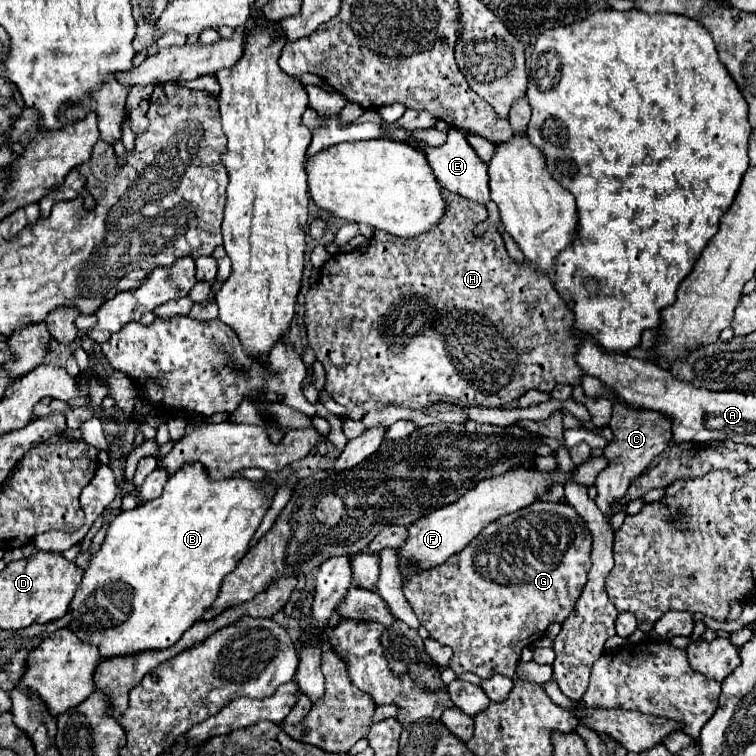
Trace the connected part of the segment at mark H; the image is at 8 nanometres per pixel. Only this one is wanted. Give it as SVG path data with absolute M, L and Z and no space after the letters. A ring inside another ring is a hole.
M446 191L444 197L448 201L448 213L442 217L442 221L438 223L436 229L432 229L424 235L418 235L414 239L398 239L398 237L390 237L390 233L376 231L372 237L372 243L366 249L334 253L320 269L320 281L310 287L310 291L306 295L306 315L304 315L304 323L308 329L308 345L316 351L316 359L324 365L324 371L326 371L326 387L324 389L336 403L340 403L344 407L358 403L364 411L380 409L384 403L396 403L398 407L406 407L406 409L422 409L436 401L450 401L450 403L458 403L464 407L472 407L472 405L502 407L502 405L518 399L520 395L524 395L528 389L552 391L552 387L558 383L566 383L566 385L580 383L582 371L574 361L574 351L578 350L579 341L571 334L575 320L574 311L558 295L550 277L546 273L542 277L540 271L536 267L532 267L530 263L516 265L508 257L502 235L496 229L488 229L482 237L474 235L474 227L478 223L486 221L486 217L488 217L486 207L472 203L470 199L450 193L450 191ZM398 303L400 303L400 325L402 325L400 327L400 345L388 345L386 331L384 331L386 319Z

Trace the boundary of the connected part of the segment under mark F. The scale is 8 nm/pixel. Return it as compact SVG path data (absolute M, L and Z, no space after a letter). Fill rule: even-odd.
M604 455L600 457L588 457L582 465L578 465L572 471L562 471L556 469L554 473L542 473L534 467L526 469L526 467L514 467L504 475L498 477L490 477L490 479L482 479L474 489L466 491L464 497L460 497L458 501L454 501L454 505L444 505L442 509L436 509L424 517L420 517L416 523L412 523L408 527L408 541L402 549L398 549L398 557L400 557L400 571L406 571L406 563L414 561L418 563L420 569L428 569L434 565L444 563L450 555L462 551L488 523L492 523L494 519L508 515L508 513L516 513L528 505L532 505L534 501L538 501L540 495L550 493L550 489L558 483L566 483L566 481L578 481L586 487L592 487L596 481L596 475L606 469L610 461L606 461Z

